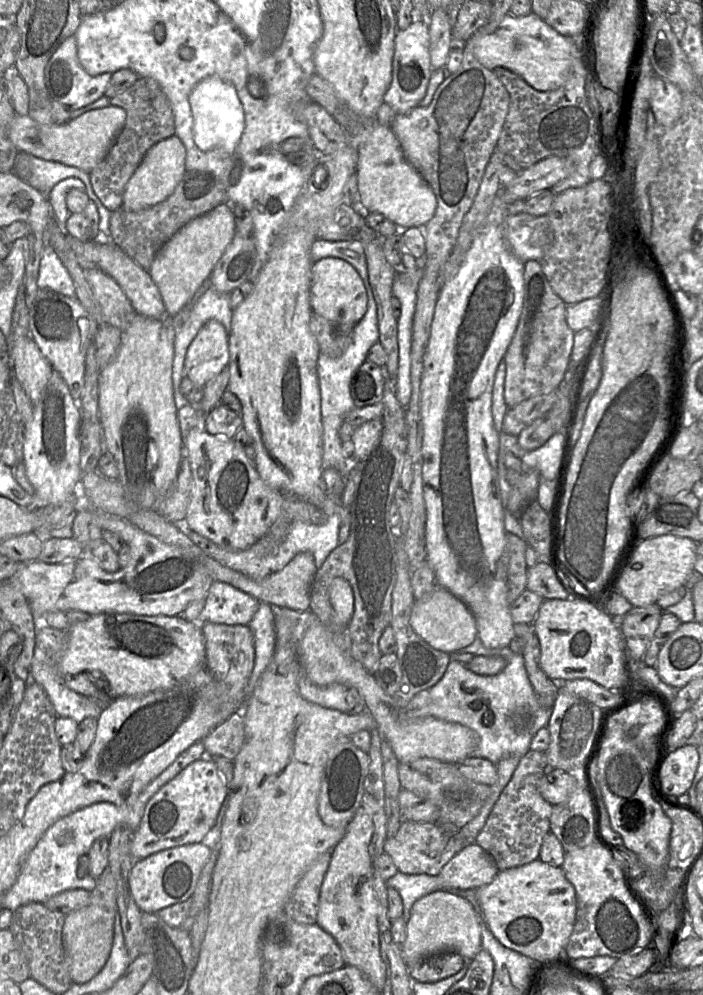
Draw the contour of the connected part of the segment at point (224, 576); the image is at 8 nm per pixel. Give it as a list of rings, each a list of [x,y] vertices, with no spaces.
[[[310,552],[297,554],[282,570],[268,575],[261,580],[254,580],[237,571],[224,567],[204,554],[198,555],[201,561],[206,561],[211,569],[214,580],[224,581],[235,588],[253,596],[262,603],[287,607],[297,611],[307,611],[310,605],[310,589],[317,571],[314,556]]]

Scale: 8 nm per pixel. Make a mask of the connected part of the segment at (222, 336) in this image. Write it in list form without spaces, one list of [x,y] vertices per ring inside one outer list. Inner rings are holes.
[[[217,320],[208,321],[191,342],[184,362],[184,377],[204,386],[229,364],[229,334]]]

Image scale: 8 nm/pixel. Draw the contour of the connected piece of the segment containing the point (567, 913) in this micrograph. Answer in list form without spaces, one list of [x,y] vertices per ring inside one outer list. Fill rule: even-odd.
[[[538,858],[500,870],[491,883],[476,889],[476,895],[489,930],[505,947],[539,962],[565,953],[575,923],[577,902],[575,889],[562,867],[551,866]]]

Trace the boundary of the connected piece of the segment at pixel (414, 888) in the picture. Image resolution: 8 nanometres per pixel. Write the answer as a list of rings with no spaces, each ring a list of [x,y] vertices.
[[[399,871],[387,879],[385,883],[387,887],[392,887],[399,893],[403,906],[402,916],[406,922],[410,918],[414,902],[433,891],[446,889],[444,881],[438,876],[404,874]]]

